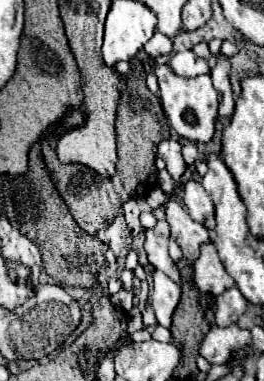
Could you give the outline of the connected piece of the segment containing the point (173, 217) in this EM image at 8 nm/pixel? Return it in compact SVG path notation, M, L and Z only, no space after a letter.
M169 199L165 203L165 215L167 215L167 223L171 227L171 237L179 243L179 247L183 251L183 257L189 263L195 263L201 243L211 241L209 231L205 229L205 225L195 223L189 217L189 213L185 211L185 207L175 199Z

